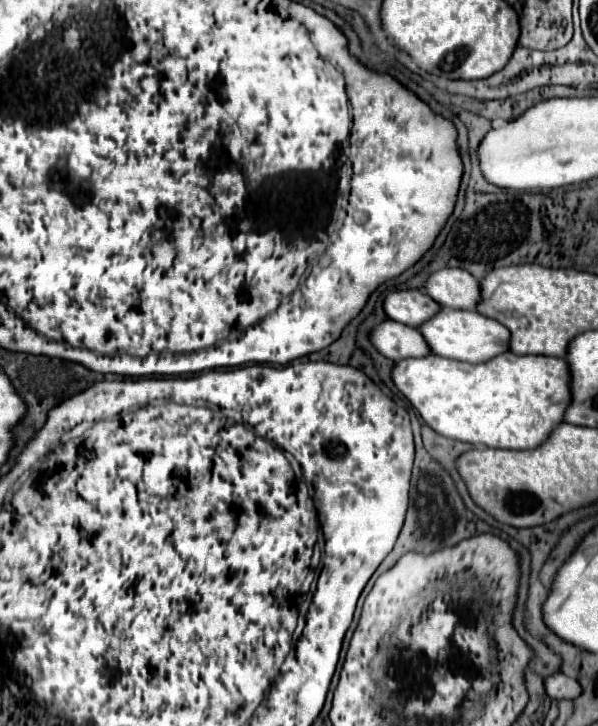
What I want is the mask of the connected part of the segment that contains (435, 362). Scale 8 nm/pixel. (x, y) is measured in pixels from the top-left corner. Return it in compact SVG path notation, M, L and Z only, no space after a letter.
M505 351L485 363L463 363L431 353L397 361L391 369L391 379L421 413L423 421L439 435L497 449L533 449L541 445L553 427L563 421L563 411L569 403L569 369L561 357L513 355L511 351Z

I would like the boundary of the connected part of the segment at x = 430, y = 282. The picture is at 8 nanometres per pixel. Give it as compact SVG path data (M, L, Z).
M439 269L425 281L425 293L441 307L475 309L479 301L479 283L465 269Z

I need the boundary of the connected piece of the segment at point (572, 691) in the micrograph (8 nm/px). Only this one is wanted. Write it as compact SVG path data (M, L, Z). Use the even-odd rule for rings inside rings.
M553 673L545 677L543 683L551 699L575 699L577 695L581 695L581 685L563 673Z

